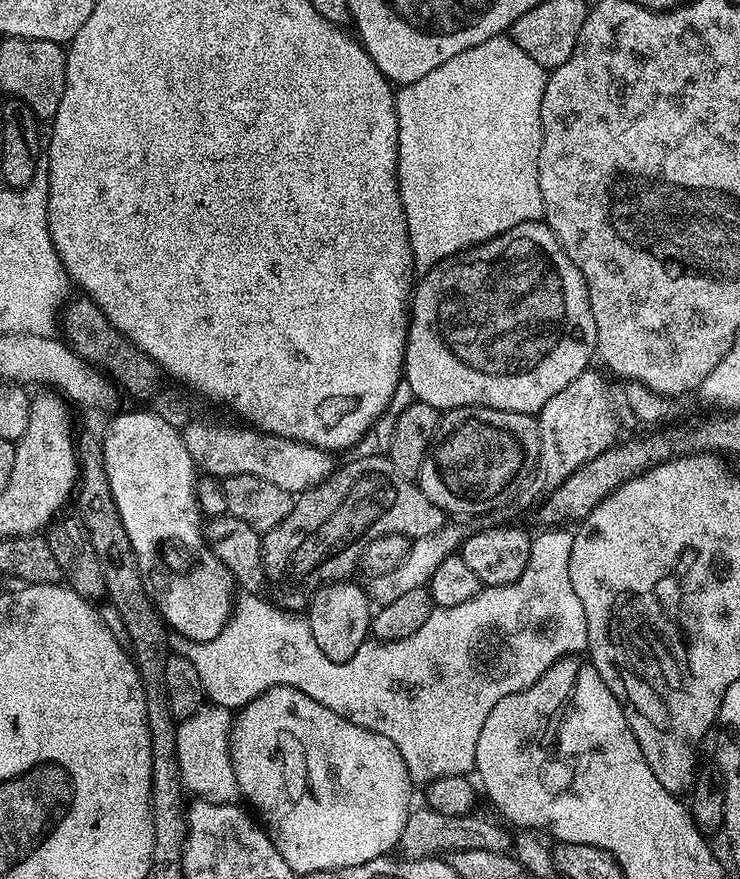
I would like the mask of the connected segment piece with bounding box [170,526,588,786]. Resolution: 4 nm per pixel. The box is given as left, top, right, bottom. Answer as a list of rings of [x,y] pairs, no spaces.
[[[556,526],[544,530],[541,536],[532,536],[526,570],[522,570],[514,582],[493,588],[481,587],[470,602],[458,606],[433,607],[430,618],[414,634],[388,643],[369,638],[354,658],[346,662],[331,660],[322,654],[318,642],[314,642],[307,619],[300,617],[299,620],[296,617],[299,615],[267,599],[264,601],[252,590],[237,598],[236,609],[228,624],[226,620],[220,633],[212,639],[197,642],[173,635],[170,648],[173,653],[194,662],[205,697],[213,704],[239,710],[271,688],[297,688],[302,694],[314,698],[314,702],[322,702],[322,706],[334,710],[334,714],[342,714],[342,718],[390,738],[390,742],[398,746],[398,754],[402,754],[408,773],[417,785],[424,786],[447,776],[467,777],[476,766],[478,733],[486,722],[486,714],[490,714],[506,694],[518,694],[534,686],[556,660],[587,649],[586,614],[578,594],[574,594],[574,586],[570,586],[573,533],[566,529]]]

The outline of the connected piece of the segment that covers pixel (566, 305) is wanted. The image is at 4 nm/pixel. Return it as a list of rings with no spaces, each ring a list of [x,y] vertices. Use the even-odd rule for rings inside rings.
[[[527,220],[525,224],[514,226],[502,234],[485,240],[449,259],[447,262],[423,273],[424,281],[415,285],[410,301],[410,319],[408,321],[408,341],[404,351],[404,374],[406,388],[413,392],[415,399],[421,404],[429,404],[441,410],[454,408],[493,408],[507,412],[539,413],[540,409],[558,394],[558,390],[566,390],[578,374],[589,371],[591,360],[596,351],[596,327],[594,314],[590,310],[588,287],[574,262],[564,252],[564,247],[553,234],[547,223]]]

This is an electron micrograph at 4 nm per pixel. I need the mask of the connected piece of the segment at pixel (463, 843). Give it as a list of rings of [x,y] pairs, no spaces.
[[[427,806],[418,808],[409,811],[406,826],[402,830],[398,845],[399,851],[404,851],[401,853],[409,860],[436,858],[444,852],[444,854],[451,854],[462,850],[474,850],[475,848],[490,850],[491,852],[508,852],[513,847],[512,836],[507,832],[509,829],[503,823],[500,825],[495,824],[492,820],[479,820],[476,814],[443,816]]]

